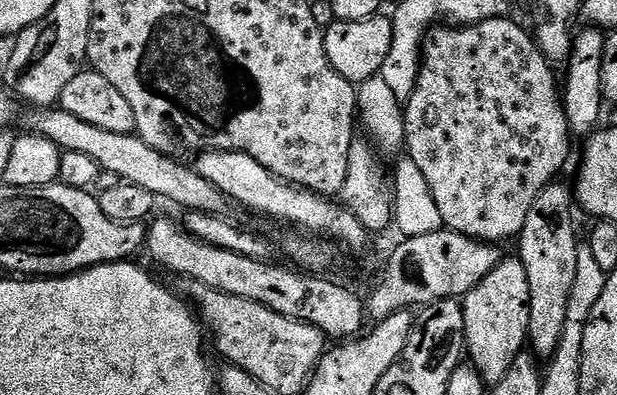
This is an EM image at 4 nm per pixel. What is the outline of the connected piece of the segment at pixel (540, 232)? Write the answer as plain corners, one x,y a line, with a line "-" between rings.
560,181
551,182
533,201
533,209
529,209
529,217
525,217
525,225
517,237
519,251
517,257
525,265
525,273
529,277
529,347
540,360
550,360
561,341
561,332
565,329
565,311
569,309
569,292
573,290
573,277
577,277
577,249
580,240
575,240
575,219
571,216
573,207
573,191

